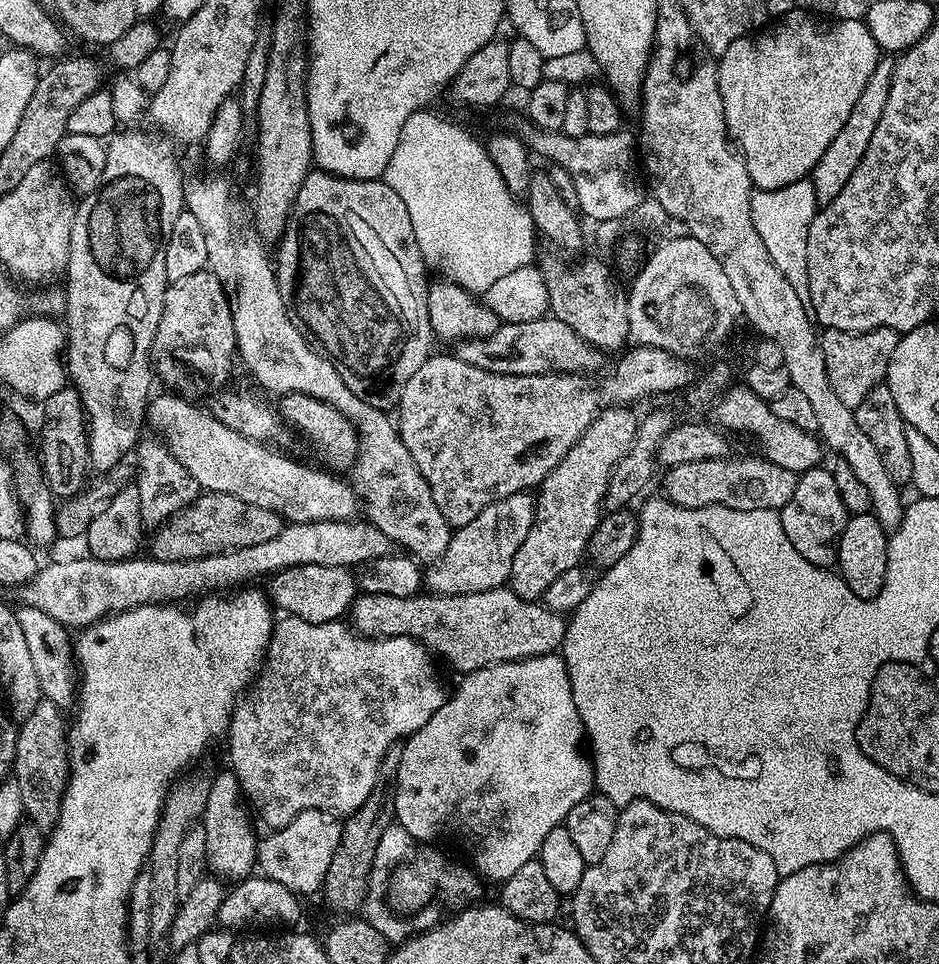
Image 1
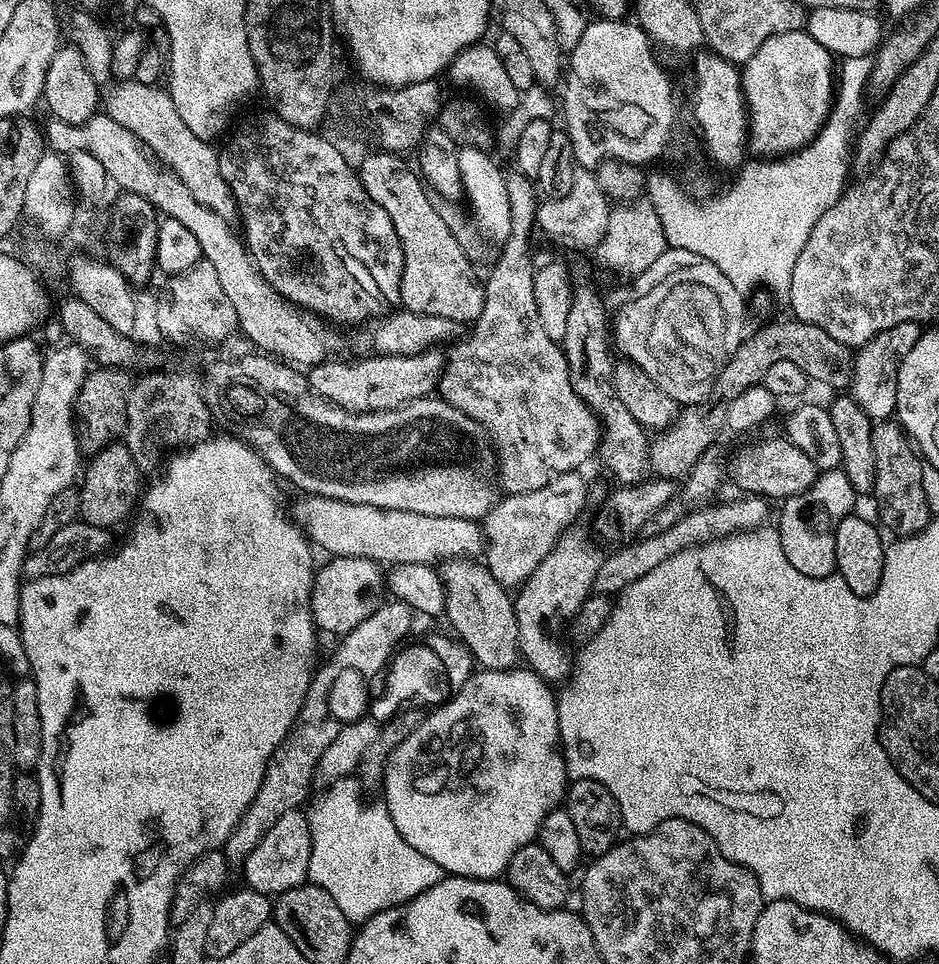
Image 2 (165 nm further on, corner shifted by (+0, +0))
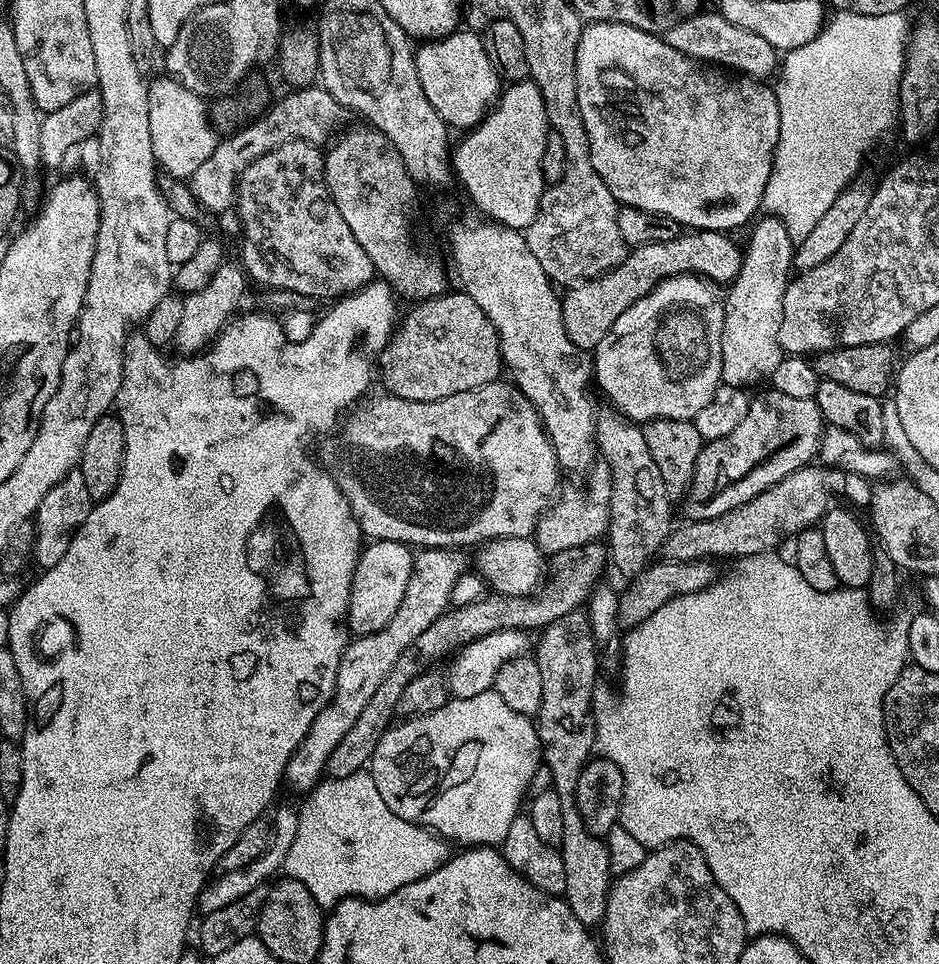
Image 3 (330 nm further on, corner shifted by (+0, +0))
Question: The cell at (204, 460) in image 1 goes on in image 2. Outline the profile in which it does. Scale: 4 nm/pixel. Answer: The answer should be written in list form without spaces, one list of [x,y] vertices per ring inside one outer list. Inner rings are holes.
[[[307,494],[301,495],[300,500],[300,517],[299,523],[306,529],[306,535],[317,549],[320,548],[324,552],[328,552],[329,557],[345,556],[346,558],[370,558],[376,561],[381,566],[395,566],[398,564],[430,564],[433,566],[439,565],[445,560],[458,560],[461,558],[480,558],[485,555],[486,541],[484,539],[483,527],[477,521],[467,520],[466,518],[438,518],[430,514],[414,514],[406,510],[382,510],[374,506],[362,506],[354,502],[342,502],[338,498],[326,498],[325,496],[309,496]]]

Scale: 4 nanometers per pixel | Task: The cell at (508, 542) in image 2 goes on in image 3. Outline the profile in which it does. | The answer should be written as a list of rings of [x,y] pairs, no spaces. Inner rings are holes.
[[[597,462],[588,469],[586,479],[588,479],[588,489],[585,492],[575,492],[574,489],[565,487],[538,518],[534,539],[541,552],[551,554],[571,548],[581,548],[584,544],[599,541],[607,533],[608,507],[612,493],[610,470],[603,462]]]

